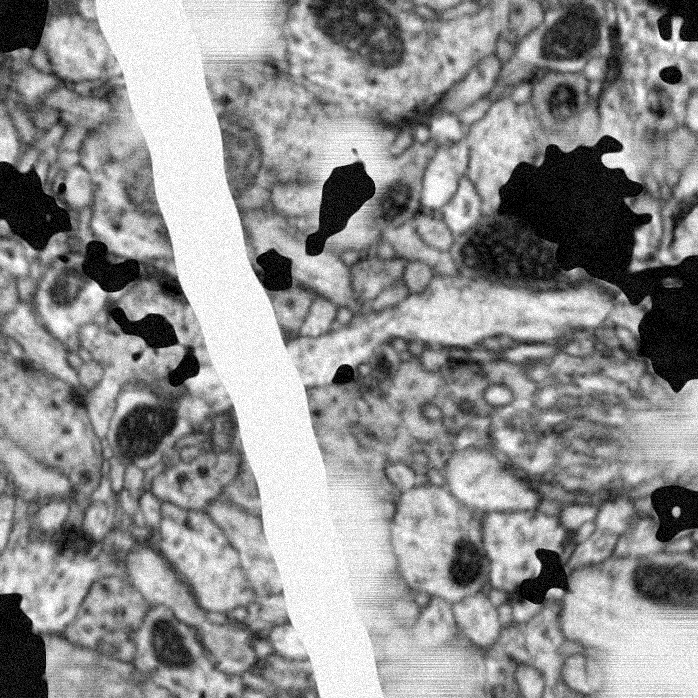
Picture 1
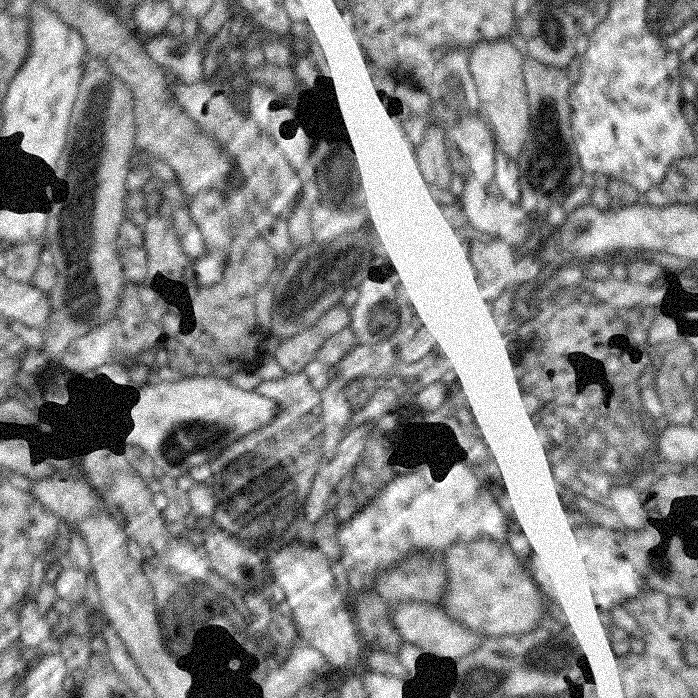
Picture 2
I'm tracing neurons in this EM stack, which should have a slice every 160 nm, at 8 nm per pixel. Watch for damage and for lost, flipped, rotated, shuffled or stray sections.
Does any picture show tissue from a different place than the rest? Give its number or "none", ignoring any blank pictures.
none

